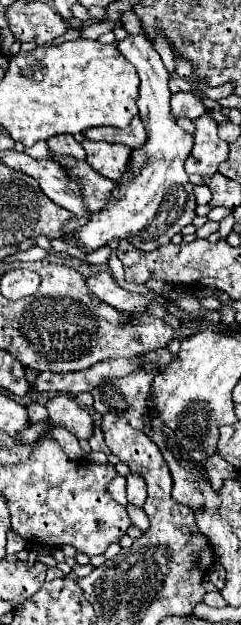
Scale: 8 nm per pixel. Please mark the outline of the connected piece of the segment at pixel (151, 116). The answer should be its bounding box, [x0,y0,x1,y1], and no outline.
[61,35,197,257]

